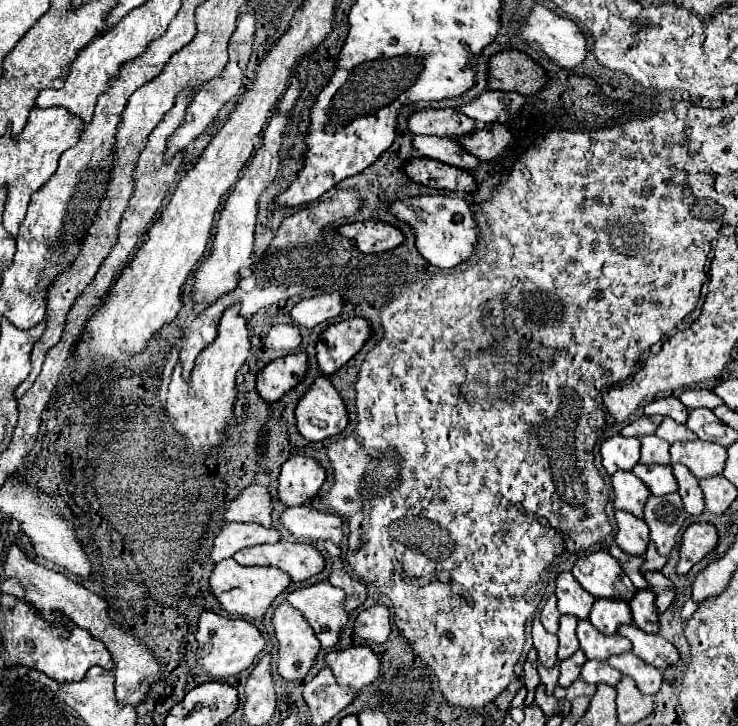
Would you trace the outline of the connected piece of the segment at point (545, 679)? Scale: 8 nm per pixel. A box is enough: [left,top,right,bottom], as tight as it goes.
[537,665,559,695]

